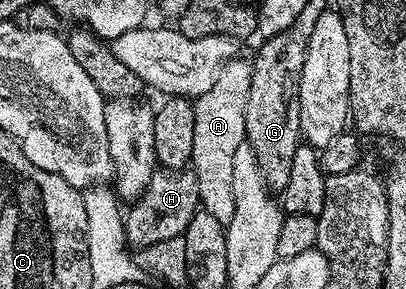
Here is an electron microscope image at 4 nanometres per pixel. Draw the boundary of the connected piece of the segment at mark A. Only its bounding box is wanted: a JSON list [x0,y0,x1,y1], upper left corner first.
[191,58,252,226]

